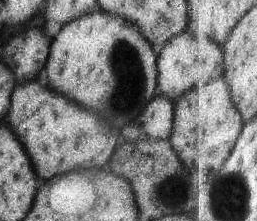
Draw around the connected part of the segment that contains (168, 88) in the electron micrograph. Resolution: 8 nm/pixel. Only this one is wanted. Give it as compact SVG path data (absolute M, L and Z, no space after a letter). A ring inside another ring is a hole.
M182 31L168 43L158 53L157 63L157 92L160 97L164 95L170 99L173 104L178 101L178 97L186 91L190 91L192 85L212 83L220 77L224 77L226 71L226 54L225 48L218 45L211 37L198 37L190 35L188 31Z

